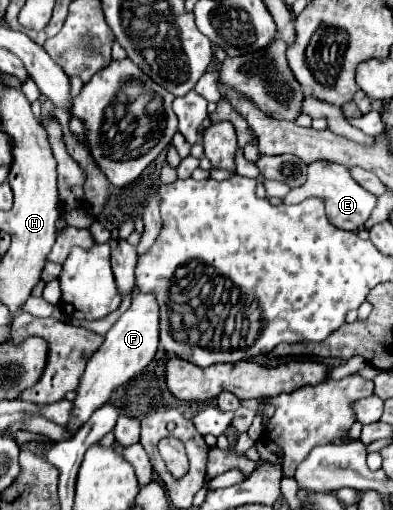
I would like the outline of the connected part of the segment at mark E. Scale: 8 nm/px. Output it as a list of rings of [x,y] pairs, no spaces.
[[[315,161],[309,165],[309,177],[307,177],[307,183],[303,187],[297,187],[297,189],[291,189],[281,201],[285,205],[293,205],[293,203],[299,203],[307,197],[319,197],[325,201],[325,207],[327,207],[327,217],[333,225],[341,227],[341,229],[349,229],[349,231],[357,231],[359,227],[365,225],[365,221],[369,219],[375,203],[377,203],[377,197],[373,197],[369,191],[361,189],[361,185],[357,185],[357,181],[353,181],[349,169],[345,165],[339,165],[339,163],[331,163],[331,161]]]

